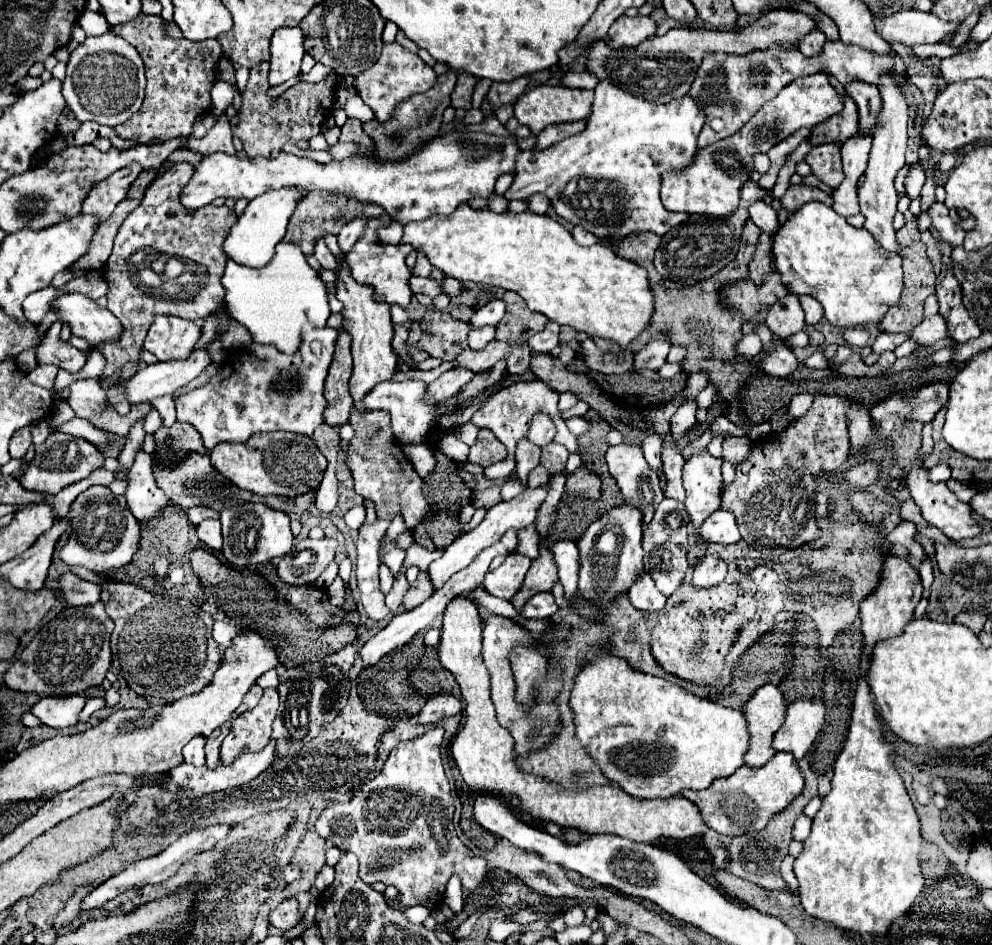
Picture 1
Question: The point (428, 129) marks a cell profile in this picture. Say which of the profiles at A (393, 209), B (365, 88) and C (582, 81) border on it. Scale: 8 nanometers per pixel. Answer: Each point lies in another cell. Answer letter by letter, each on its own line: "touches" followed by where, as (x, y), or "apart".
A: touches (409, 155)
B: touches (403, 101)
C: apart

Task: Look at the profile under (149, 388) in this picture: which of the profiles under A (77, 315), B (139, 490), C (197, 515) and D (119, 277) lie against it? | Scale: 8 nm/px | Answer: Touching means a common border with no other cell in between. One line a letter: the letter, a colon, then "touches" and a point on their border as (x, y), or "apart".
A: apart
B: apart
C: apart
D: touches (125, 387)

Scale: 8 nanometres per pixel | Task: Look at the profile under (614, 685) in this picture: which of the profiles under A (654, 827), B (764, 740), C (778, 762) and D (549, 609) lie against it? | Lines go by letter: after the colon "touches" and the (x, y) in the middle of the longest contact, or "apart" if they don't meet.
A: touches (640, 798)
B: touches (749, 736)
C: touches (711, 783)
D: apart

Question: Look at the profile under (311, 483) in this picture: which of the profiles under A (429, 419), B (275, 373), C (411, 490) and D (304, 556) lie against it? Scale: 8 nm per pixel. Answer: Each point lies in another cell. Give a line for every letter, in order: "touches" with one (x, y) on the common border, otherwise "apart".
A: apart
B: touches (260, 431)
C: apart
D: apart

